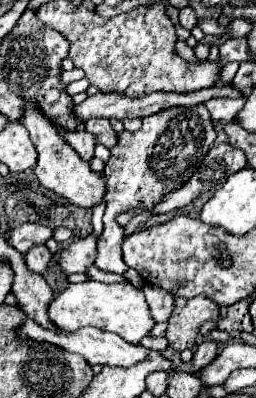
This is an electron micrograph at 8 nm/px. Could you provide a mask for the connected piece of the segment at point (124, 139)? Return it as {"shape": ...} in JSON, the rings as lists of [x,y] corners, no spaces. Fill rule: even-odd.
{"shape":[[[204,104],[190,108],[172,106],[158,114],[152,114],[142,120],[140,130],[136,132],[116,132],[116,146],[110,148],[110,160],[106,162],[106,214],[104,214],[104,232],[98,242],[96,266],[102,272],[124,274],[128,266],[122,260],[122,240],[124,232],[116,224],[116,216],[124,210],[136,208],[138,204],[152,206],[160,200],[160,194],[168,194],[182,186],[200,166],[212,142],[216,138],[214,124]]]}

